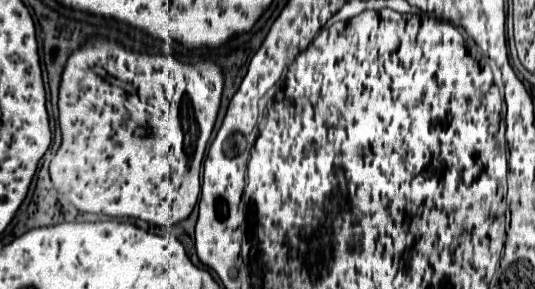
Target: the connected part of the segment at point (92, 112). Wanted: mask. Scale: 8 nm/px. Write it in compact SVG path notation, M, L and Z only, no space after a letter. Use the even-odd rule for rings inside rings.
M102 36L88 38L80 48L76 48L70 54L64 66L64 78L60 80L60 100L58 100L60 118L58 120L60 120L60 130L62 130L62 144L58 152L54 154L50 168L48 168L54 188L60 194L64 194L80 212L104 214L110 218L124 218L124 216L140 218L144 222L166 226L166 228L182 222L196 206L196 200L199 199L201 193L202 158L204 158L204 150L206 150L206 144L210 140L210 134L212 134L212 128L218 116L222 90L224 90L224 74L214 59L201 58L195 64L186 64L175 54L168 56L166 54L146 54L146 52L130 50L110 38L102 38ZM126 82L130 82L136 88L136 92L140 92L140 96L128 96Z

